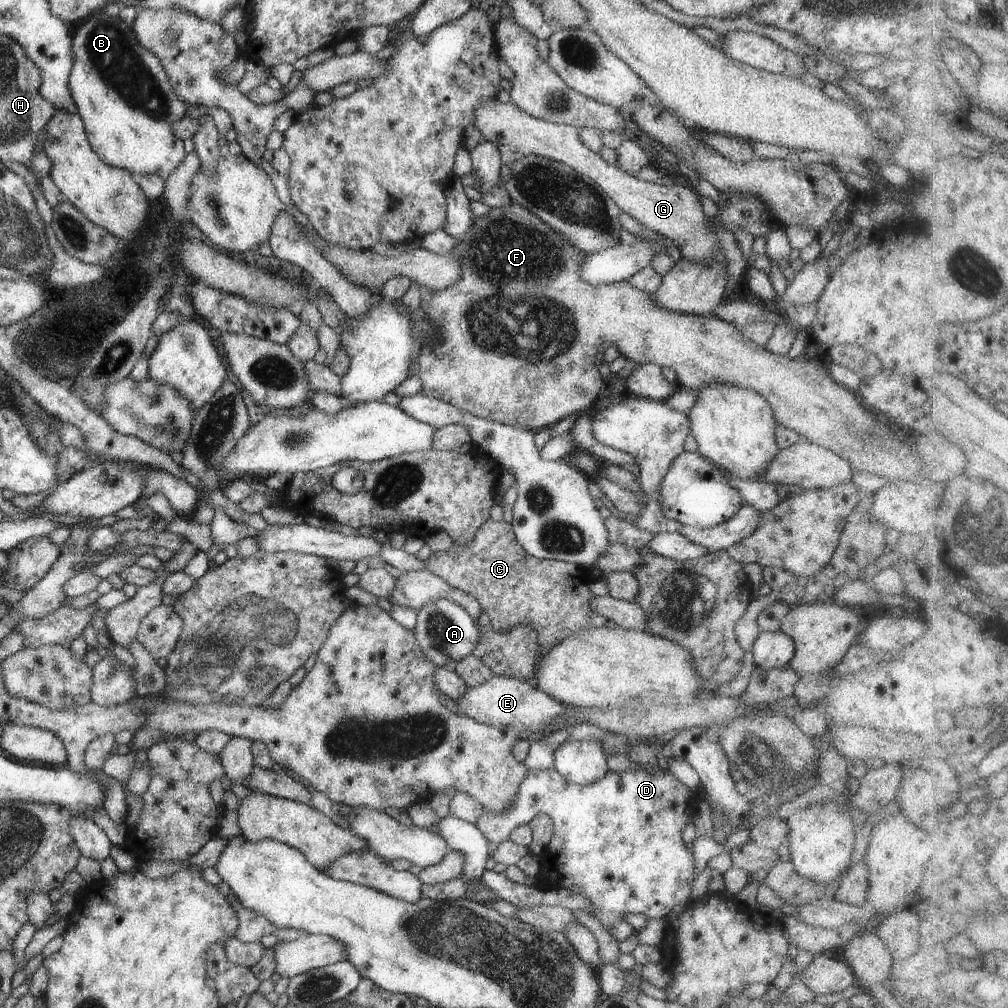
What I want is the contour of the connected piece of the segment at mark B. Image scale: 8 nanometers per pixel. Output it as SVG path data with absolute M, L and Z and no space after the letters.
M103 10L89 16L76 30L72 36L72 50L74 64L68 76L68 88L74 100L75 110L83 120L84 132L92 150L98 154L102 162L114 168L127 170L134 176L156 175L174 152L177 138L172 130L173 124L182 120L190 108L190 104L176 96L176 90L172 88L158 56L136 40L136 34L130 25L118 16L106 16Z

